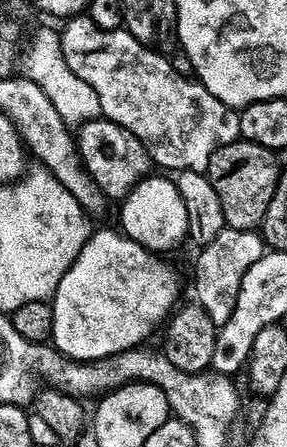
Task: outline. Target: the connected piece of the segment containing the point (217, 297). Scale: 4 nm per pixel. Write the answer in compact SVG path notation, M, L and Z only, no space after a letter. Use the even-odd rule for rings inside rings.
M225 229L210 240L210 244L199 247L196 258L196 296L195 301L212 318L217 328L230 319L236 307L242 278L253 267L254 262L264 255L266 243L256 230Z

